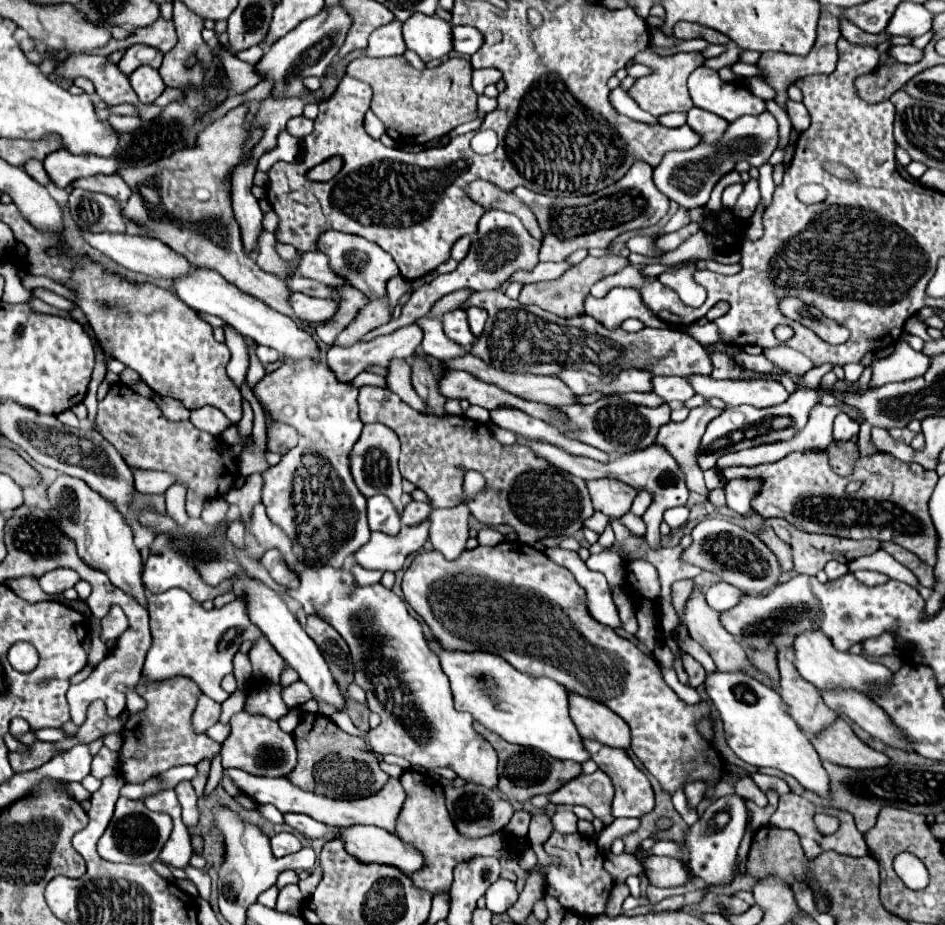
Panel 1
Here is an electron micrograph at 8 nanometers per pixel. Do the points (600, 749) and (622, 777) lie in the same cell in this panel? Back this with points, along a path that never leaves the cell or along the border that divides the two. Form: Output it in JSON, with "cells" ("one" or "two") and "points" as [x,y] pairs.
{"cells":"one","points":[[613,760]]}

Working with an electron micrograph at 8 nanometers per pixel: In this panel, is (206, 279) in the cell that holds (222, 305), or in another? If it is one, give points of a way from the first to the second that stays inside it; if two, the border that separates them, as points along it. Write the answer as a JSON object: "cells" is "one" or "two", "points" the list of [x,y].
{"cells":"one","points":[[214,292]]}

